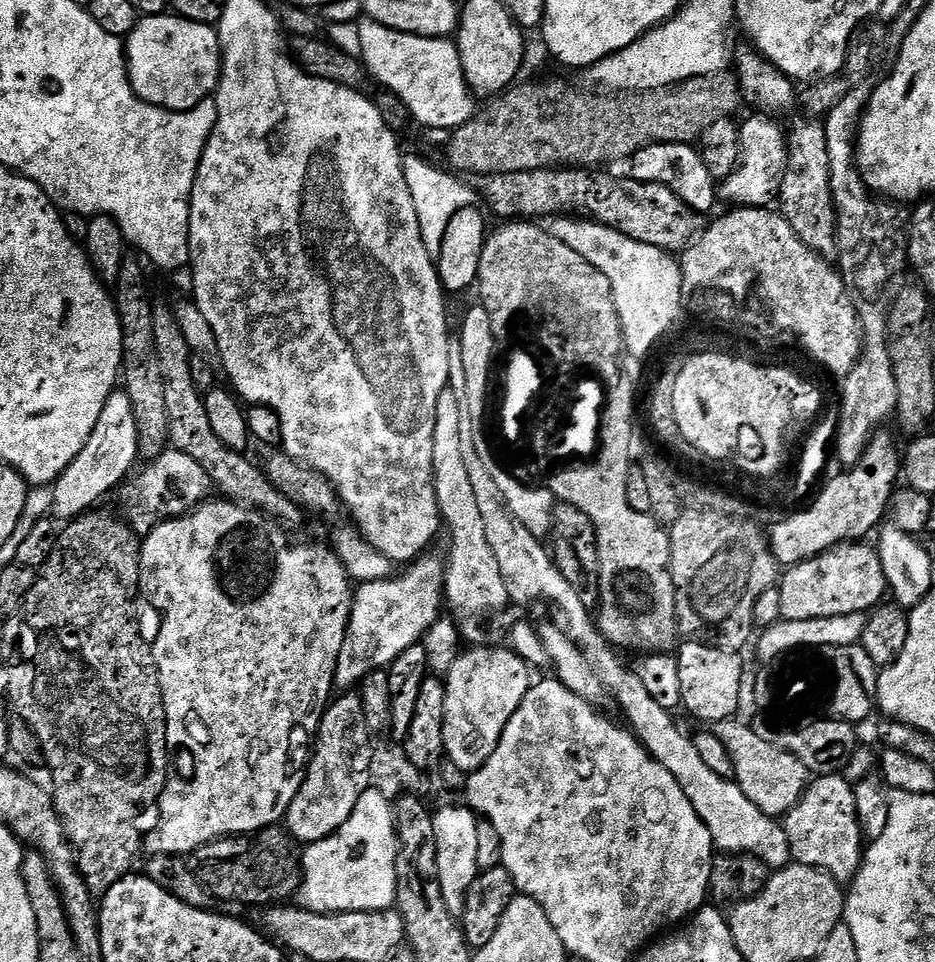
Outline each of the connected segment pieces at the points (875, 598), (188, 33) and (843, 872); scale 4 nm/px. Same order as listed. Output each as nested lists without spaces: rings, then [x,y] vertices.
[[[849,542],[836,544],[828,552],[818,554],[801,564],[793,564],[788,572],[779,577],[780,590],[780,618],[794,622],[806,622],[806,618],[830,618],[831,616],[845,616],[846,614],[868,614],[885,599],[888,592],[886,574],[882,570],[880,553],[868,542]]]
[[[165,14],[137,19],[132,33],[126,38],[128,77],[140,100],[171,112],[191,112],[203,100],[209,99],[220,84],[220,38],[210,24],[199,24],[183,16]]]
[[[843,775],[816,776],[809,783],[804,799],[791,808],[782,823],[795,863],[822,868],[841,882],[856,879],[866,851],[866,841],[856,817],[855,787]]]

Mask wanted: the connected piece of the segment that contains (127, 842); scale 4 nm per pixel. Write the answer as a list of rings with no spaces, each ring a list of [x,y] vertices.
[[[93,510],[91,512],[85,512],[84,515],[76,517],[75,520],[71,521],[61,531],[60,540],[56,544],[54,554],[50,554],[50,558],[46,561],[43,566],[38,569],[38,577],[36,579],[36,585],[30,590],[30,594],[27,595],[26,602],[14,615],[7,617],[6,623],[8,624],[4,628],[4,652],[6,654],[6,666],[8,668],[8,694],[7,699],[10,701],[11,707],[17,708],[19,719],[23,720],[28,725],[30,731],[38,737],[40,745],[44,750],[44,758],[46,761],[46,768],[50,771],[56,772],[56,788],[54,787],[54,803],[56,805],[56,813],[60,815],[61,820],[64,822],[64,832],[68,835],[68,842],[76,849],[76,865],[80,867],[80,873],[82,878],[86,882],[86,886],[94,894],[103,894],[110,890],[110,886],[114,886],[124,876],[129,875],[133,871],[132,863],[136,860],[136,855],[141,855],[142,843],[145,836],[149,832],[155,830],[160,821],[160,796],[164,793],[164,787],[170,783],[170,776],[168,776],[168,751],[170,751],[170,745],[168,743],[168,723],[166,722],[166,710],[164,709],[164,699],[162,698],[162,690],[160,689],[160,675],[156,672],[155,660],[152,654],[151,643],[145,640],[143,634],[139,628],[134,625],[136,622],[135,616],[138,616],[142,612],[142,607],[147,607],[147,601],[144,599],[143,593],[139,591],[140,586],[140,545],[141,541],[138,539],[135,532],[128,527],[127,523],[119,515],[111,516],[108,512],[100,512],[101,510]]]

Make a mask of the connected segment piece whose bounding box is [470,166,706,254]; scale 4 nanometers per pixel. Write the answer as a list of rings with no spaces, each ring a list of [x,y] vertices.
[[[553,166],[539,168],[533,172],[507,172],[506,174],[473,175],[470,183],[479,199],[485,200],[489,208],[500,218],[587,218],[605,224],[634,242],[646,242],[665,254],[678,254],[687,248],[706,226],[705,217],[687,206],[672,190],[658,182],[646,182],[625,178],[619,180],[608,170],[589,170],[575,166]]]

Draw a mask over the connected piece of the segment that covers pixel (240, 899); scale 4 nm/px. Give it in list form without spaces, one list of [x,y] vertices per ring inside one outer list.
[[[273,826],[264,829],[252,840],[250,850],[242,858],[230,862],[207,865],[206,883],[210,894],[228,904],[264,904],[280,906],[299,893],[302,883],[302,852],[287,827]]]

